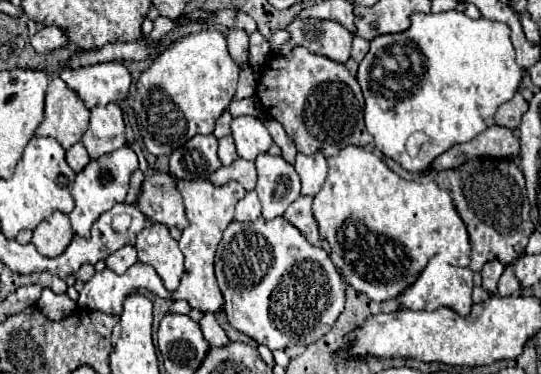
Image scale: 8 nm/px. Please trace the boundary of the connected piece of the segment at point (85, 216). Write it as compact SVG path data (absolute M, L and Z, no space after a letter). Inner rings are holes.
M124 146L118 152L112 152L110 156L102 156L98 160L90 160L90 164L80 174L76 174L74 188L72 188L72 198L74 198L76 206L68 216L70 216L70 222L72 222L72 230L78 236L82 236L82 238L90 236L90 228L100 218L100 214L108 212L114 204L124 202L126 192L128 192L130 174L136 168L138 168L138 158L136 158L134 150Z

